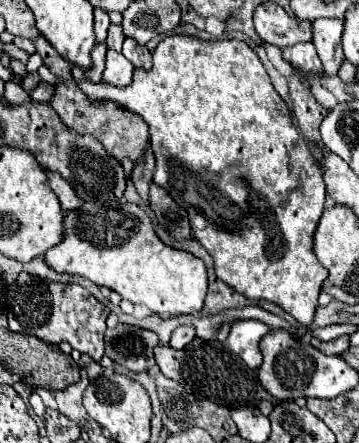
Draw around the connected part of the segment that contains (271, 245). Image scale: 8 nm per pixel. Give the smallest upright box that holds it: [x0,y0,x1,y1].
[76,34,327,324]

